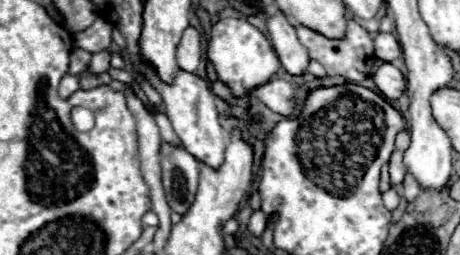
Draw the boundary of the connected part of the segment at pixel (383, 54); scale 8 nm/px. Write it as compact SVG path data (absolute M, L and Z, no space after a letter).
M376 33L374 47L376 47L376 57L382 61L394 61L402 55L400 43L392 33Z

